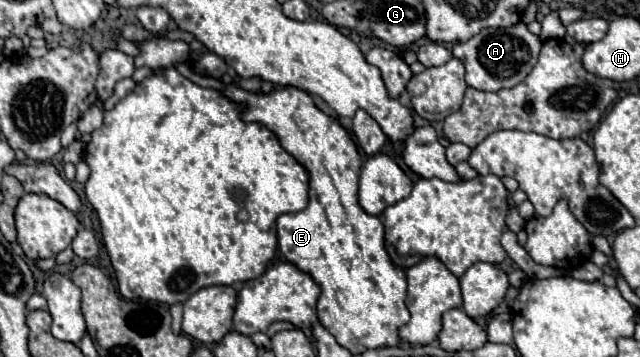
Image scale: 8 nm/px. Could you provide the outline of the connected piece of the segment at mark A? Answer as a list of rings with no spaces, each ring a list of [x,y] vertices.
[[[515,23],[513,27],[487,27],[469,41],[453,45],[453,57],[465,63],[465,83],[479,91],[499,91],[519,85],[537,63],[541,51],[541,39],[533,35],[527,25]]]

